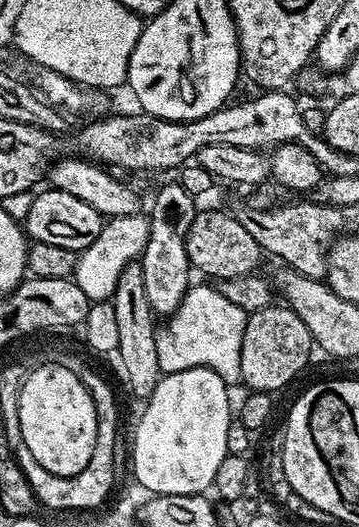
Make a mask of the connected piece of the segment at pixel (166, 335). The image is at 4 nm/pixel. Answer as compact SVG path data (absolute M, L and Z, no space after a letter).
M190 284L185 297L174 313L168 314L166 325L157 330L157 350L159 351L159 367L162 374L180 375L191 367L207 367L225 378L226 385L233 387L241 380L240 352L242 350L243 331L246 330L248 314L241 307L235 307L231 299L226 299L212 284Z

